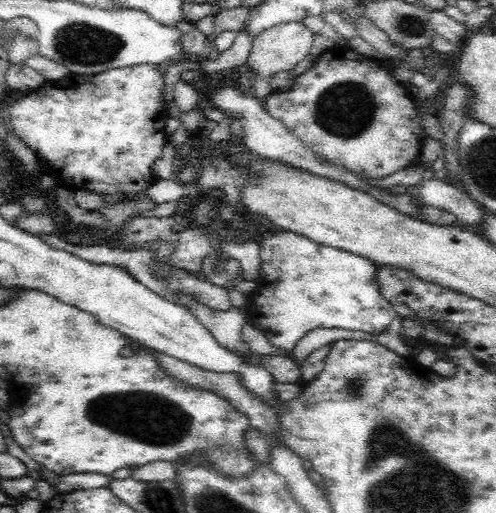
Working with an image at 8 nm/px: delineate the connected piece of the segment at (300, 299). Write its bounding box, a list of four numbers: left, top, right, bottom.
[246,226,399,383]

